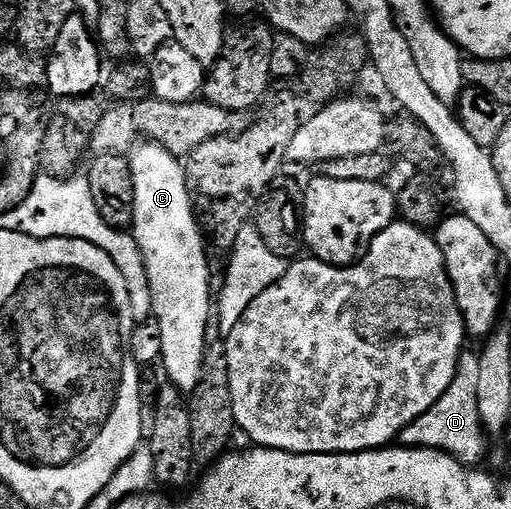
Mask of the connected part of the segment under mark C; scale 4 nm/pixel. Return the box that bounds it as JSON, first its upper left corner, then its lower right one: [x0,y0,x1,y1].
[128,142,213,394]

